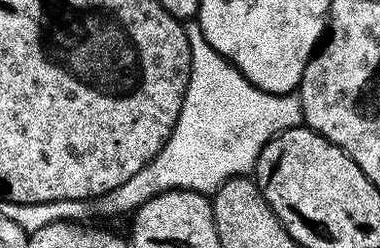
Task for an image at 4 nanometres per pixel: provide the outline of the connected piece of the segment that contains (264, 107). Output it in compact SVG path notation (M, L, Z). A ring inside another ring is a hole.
M198 23L186 26L191 40L191 78L181 107L181 115L165 143L152 161L133 179L125 179L121 187L100 197L50 201L38 206L37 213L48 221L86 222L96 213L99 217L115 217L118 213L134 214L150 197L170 189L192 189L214 194L233 177L242 177L254 170L261 151L278 133L298 129L304 124L303 108L298 96L290 93L266 93L248 81L227 58L203 38Z

